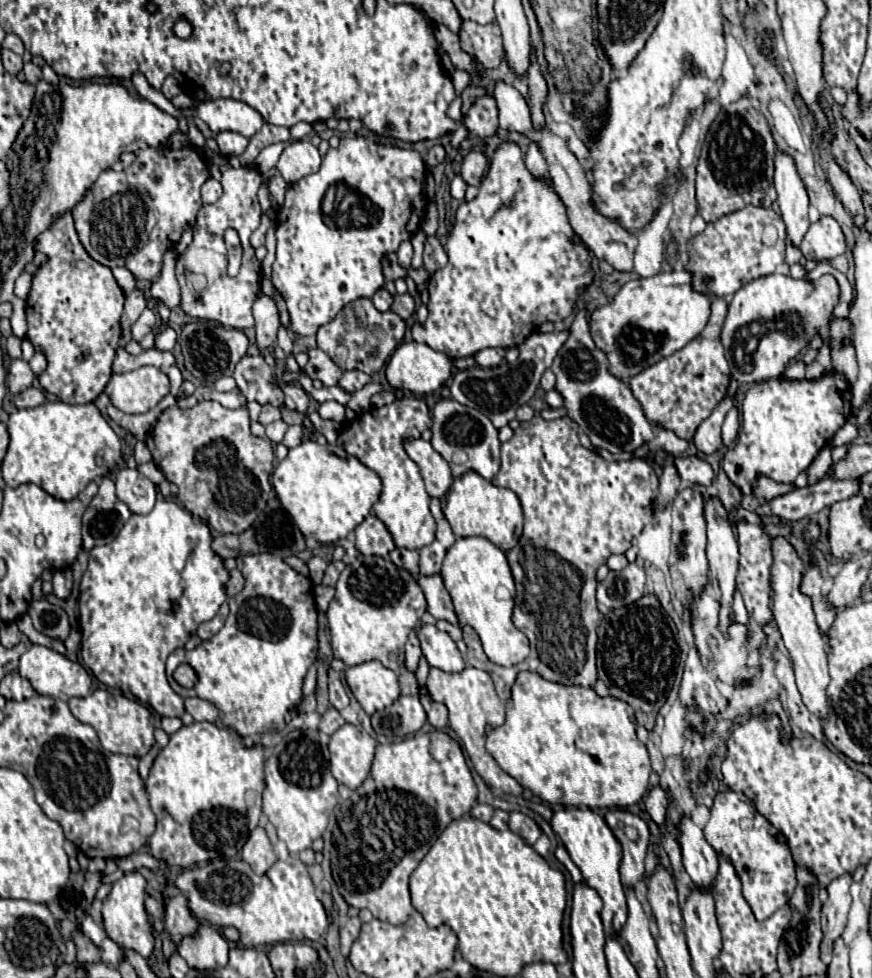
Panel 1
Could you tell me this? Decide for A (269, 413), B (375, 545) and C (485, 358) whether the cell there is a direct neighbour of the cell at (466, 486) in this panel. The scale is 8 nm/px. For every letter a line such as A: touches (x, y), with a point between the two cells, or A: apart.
A: apart
B: apart
C: apart

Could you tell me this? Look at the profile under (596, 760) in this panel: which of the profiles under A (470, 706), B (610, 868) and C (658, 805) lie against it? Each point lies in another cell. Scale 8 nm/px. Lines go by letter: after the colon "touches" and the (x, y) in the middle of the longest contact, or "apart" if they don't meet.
A: touches (494, 757)
B: touches (576, 806)
C: touches (646, 793)

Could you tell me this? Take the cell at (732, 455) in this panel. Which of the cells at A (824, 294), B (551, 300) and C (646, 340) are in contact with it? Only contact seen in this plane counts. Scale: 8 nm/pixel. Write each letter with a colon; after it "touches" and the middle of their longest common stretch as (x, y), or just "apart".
A: touches (843, 376)
B: apart
C: apart

